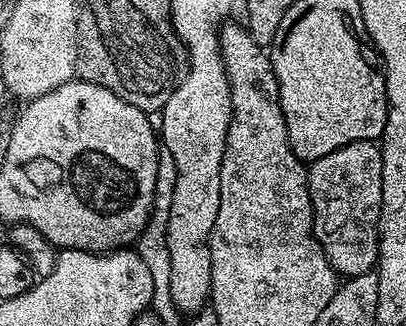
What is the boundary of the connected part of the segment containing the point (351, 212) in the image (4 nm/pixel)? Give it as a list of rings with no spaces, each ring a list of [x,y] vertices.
[[[356,141],[323,155],[307,169],[313,204],[313,233],[331,267],[342,277],[370,272],[377,264],[377,232],[381,222],[383,163],[374,142]]]

